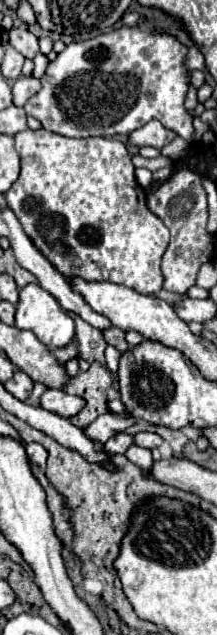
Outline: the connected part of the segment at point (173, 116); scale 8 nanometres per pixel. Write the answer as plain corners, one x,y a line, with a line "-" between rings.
139,19
135,27
121,25
111,33
101,33
87,41
69,43
55,61
49,63
45,75
41,77
41,91
33,95
25,103
25,113
35,117
43,129
53,131
63,137
113,137
113,135
127,135
151,119
161,121
165,129
171,129
185,141
193,139
193,125
191,117
187,115
183,103
187,97
187,89
191,83
191,71
185,65
187,47
173,35
159,31
153,21

